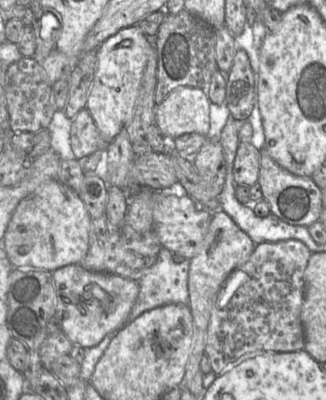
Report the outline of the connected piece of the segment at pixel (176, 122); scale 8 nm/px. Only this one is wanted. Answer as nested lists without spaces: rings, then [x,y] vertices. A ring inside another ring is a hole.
[[[179,86],[160,104],[156,104],[154,121],[168,138],[186,133],[198,133],[209,138],[210,101],[201,89]]]

